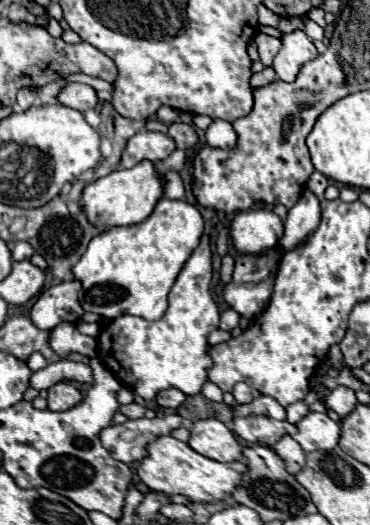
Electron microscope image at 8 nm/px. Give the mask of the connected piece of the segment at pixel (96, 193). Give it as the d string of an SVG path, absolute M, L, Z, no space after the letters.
M144 160L134 168L120 168L110 172L104 178L88 184L82 192L84 212L96 228L112 228L112 226L132 226L146 220L158 200L164 198L164 176L160 178L160 170L154 162Z

